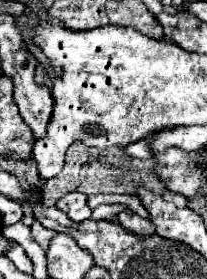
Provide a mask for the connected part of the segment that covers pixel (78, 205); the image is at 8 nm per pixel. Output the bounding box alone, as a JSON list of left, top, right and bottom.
[58,192,92,222]

